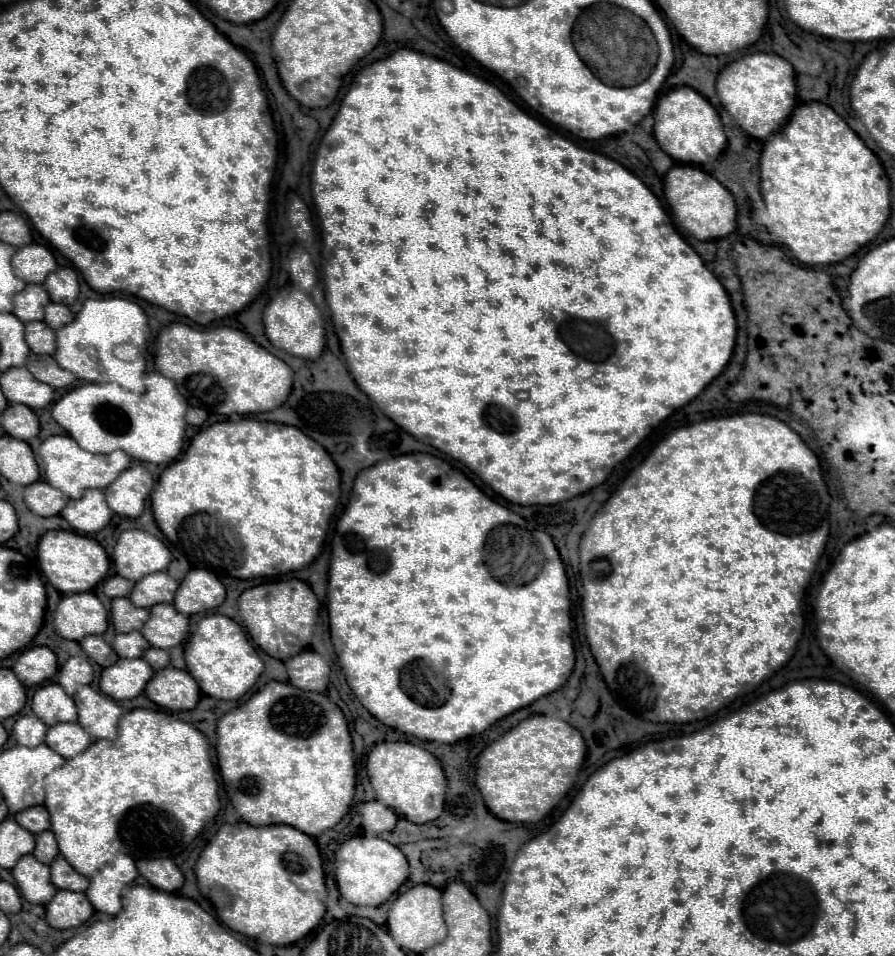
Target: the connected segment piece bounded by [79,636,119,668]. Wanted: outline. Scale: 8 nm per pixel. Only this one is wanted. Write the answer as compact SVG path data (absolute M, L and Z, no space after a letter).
M85 636L79 644L85 650L85 654L93 662L97 662L99 666L103 666L103 668L111 666L111 664L115 664L115 660L119 660L119 656L115 654L115 650L109 644L105 644L105 640L101 636Z

